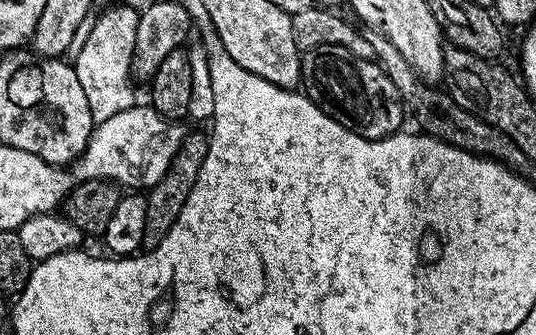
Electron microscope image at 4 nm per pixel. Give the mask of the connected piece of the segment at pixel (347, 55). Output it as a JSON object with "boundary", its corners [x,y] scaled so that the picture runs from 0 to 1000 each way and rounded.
{"boundary":[[[597,137],[563,164],[562,269],[599,334],[629,358],[629,370],[666,394],[666,406],[722,412],[750,379],[744,373],[756,355],[748,287],[707,188],[670,173],[642,137]]]}

